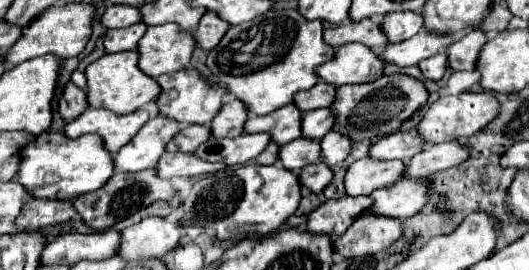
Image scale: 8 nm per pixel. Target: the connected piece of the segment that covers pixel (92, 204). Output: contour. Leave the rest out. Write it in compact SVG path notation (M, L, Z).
M143 170L143 172L135 172L135 174L115 172L107 180L107 184L101 186L99 190L75 198L73 206L85 226L89 226L93 230L107 230L113 224L117 224L119 220L125 220L127 216L131 216L133 212L147 208L155 200L169 200L173 196L175 196L175 188L171 186L171 182L169 180L163 182L161 178L155 178L155 170Z

